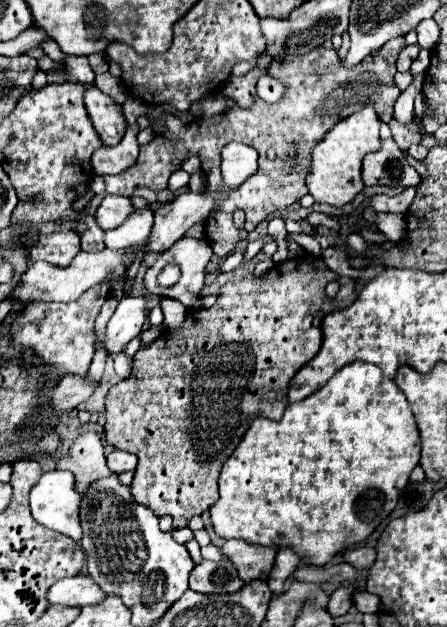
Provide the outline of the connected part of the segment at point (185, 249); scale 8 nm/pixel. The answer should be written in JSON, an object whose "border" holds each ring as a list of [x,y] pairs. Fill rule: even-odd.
{"border":[[[183,236],[183,238],[177,240],[169,250],[165,250],[165,252],[157,258],[157,262],[147,270],[147,274],[145,274],[145,288],[147,288],[151,294],[169,296],[169,298],[173,298],[173,300],[179,300],[179,302],[185,304],[187,308],[191,308],[191,306],[199,300],[199,292],[201,292],[201,288],[203,288],[205,266],[207,266],[207,262],[209,262],[211,254],[213,254],[213,250],[209,248],[207,242]],[[167,264],[177,264],[177,266],[181,268],[181,278],[179,278],[179,282],[177,282],[175,286],[171,286],[171,288],[163,288],[163,286],[159,286],[159,282],[157,282],[157,276],[159,276],[161,268],[165,268]]]}

